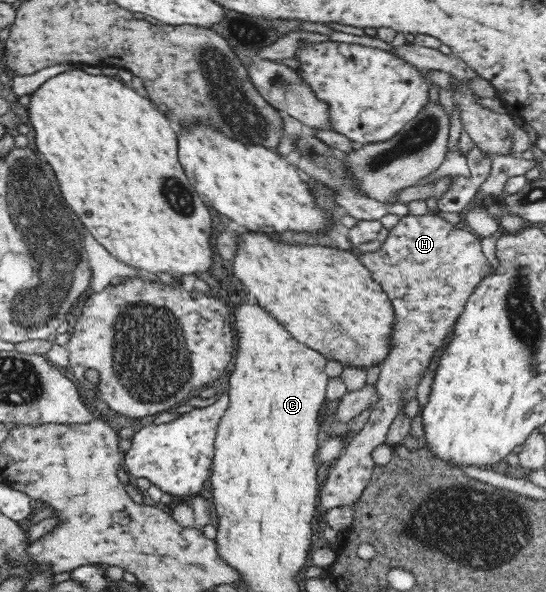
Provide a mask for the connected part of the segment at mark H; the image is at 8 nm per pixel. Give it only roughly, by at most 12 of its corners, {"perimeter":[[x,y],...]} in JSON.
{"perimeter":[[410,214],[356,258],[396,311],[378,403],[316,507],[356,504],[370,453],[491,270],[476,234]]}

